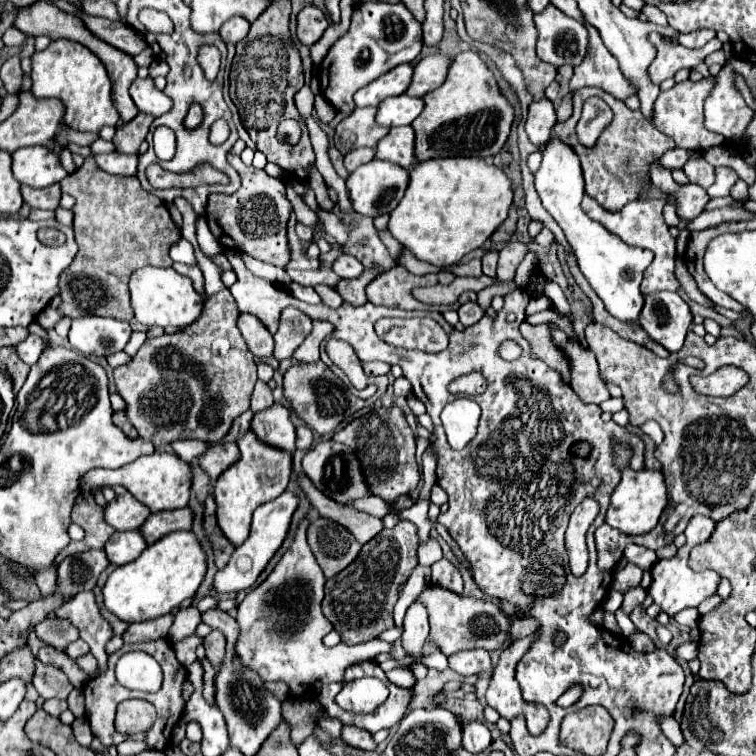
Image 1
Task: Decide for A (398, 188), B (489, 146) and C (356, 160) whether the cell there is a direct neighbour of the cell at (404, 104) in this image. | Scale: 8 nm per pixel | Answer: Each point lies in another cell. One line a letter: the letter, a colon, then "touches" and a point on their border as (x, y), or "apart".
A: apart
B: touches (421, 111)
C: apart

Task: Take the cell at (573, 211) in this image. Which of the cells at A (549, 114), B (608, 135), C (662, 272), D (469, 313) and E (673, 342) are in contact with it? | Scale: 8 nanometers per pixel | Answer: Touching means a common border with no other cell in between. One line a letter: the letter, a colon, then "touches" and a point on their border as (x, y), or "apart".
A: touches (548, 141)
B: touches (576, 154)
C: touches (622, 240)
D: apart
E: touches (641, 308)

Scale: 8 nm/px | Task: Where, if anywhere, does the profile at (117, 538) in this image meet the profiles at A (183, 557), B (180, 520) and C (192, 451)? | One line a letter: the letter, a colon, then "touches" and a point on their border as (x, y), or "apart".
A: touches (134, 559)
B: touches (142, 537)
C: apart

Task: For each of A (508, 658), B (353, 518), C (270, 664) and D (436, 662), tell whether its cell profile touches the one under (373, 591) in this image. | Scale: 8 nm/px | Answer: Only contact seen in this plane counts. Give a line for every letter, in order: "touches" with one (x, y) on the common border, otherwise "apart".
A: apart
B: touches (372, 537)
C: touches (321, 606)
D: apart

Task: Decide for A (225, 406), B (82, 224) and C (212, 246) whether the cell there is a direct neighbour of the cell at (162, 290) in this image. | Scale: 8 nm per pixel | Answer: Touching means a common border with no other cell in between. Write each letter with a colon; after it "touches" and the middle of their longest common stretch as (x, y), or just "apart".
A: touches (198, 317)
B: touches (129, 278)
C: apart

